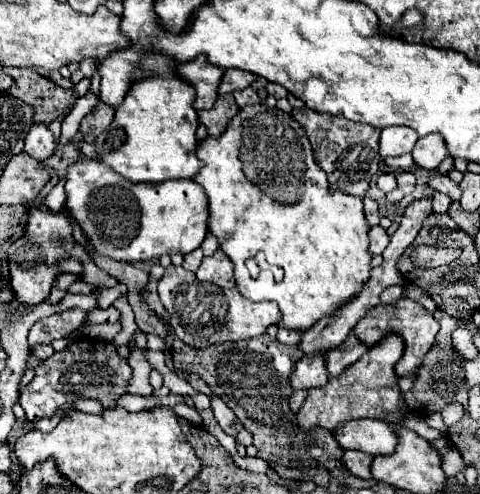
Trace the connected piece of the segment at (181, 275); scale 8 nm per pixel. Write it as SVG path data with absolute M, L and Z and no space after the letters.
M170 265L166 269L166 275L158 281L158 295L170 313L174 335L196 349L224 341L252 339L264 335L268 325L276 325L280 321L280 309L276 303L248 301L240 295L238 289L220 289L216 285L198 281L198 277L184 267Z

